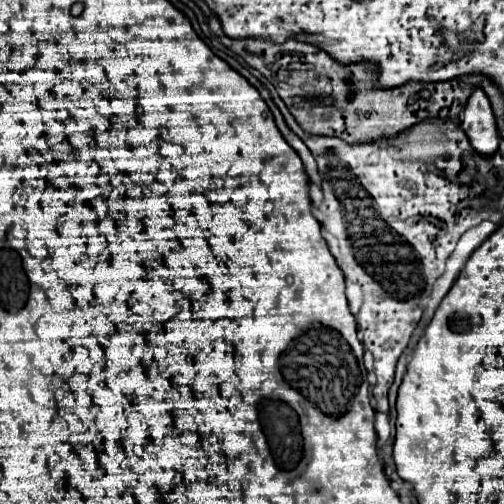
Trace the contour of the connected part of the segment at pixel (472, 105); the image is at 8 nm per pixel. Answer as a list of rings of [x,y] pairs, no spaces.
[[[475,87],[463,109],[463,131],[467,133],[473,149],[481,155],[493,155],[499,145],[499,133],[491,103],[483,89]]]

